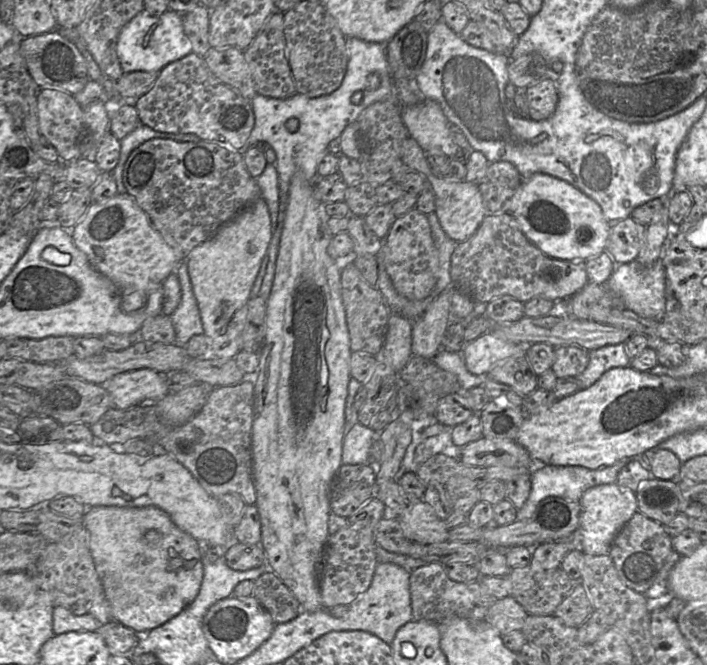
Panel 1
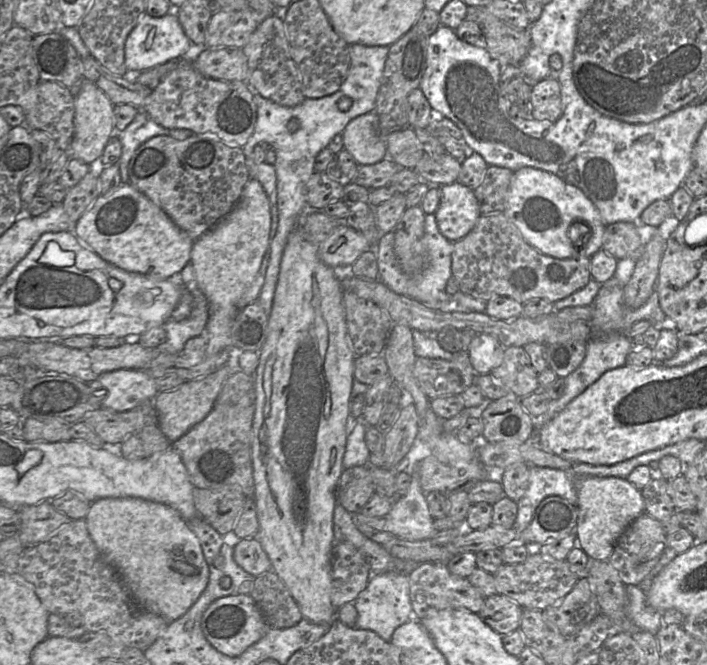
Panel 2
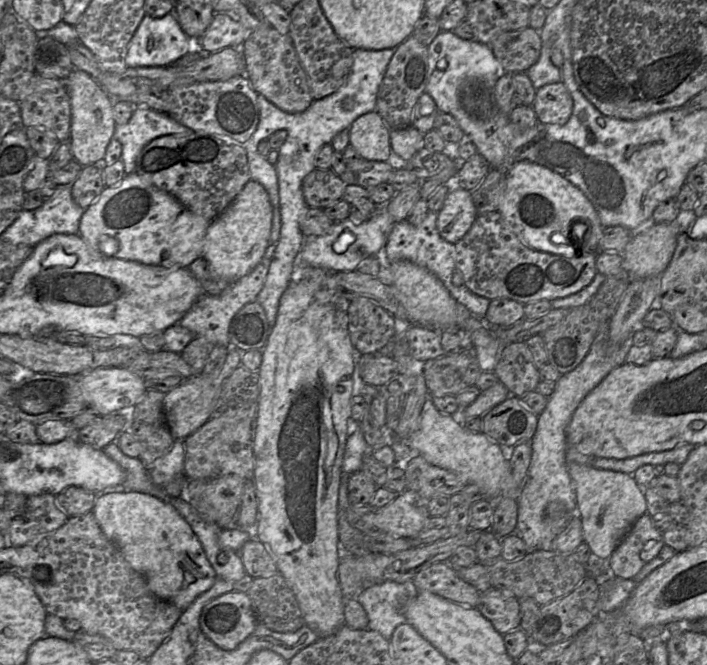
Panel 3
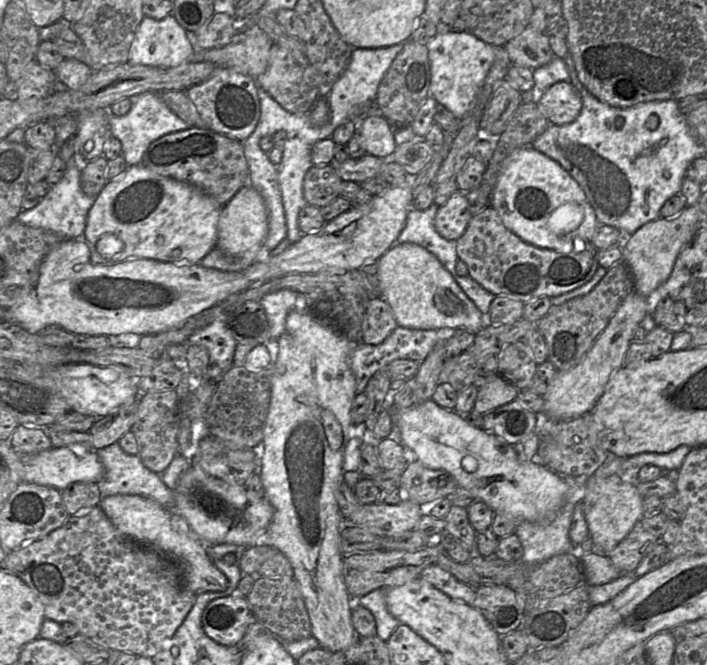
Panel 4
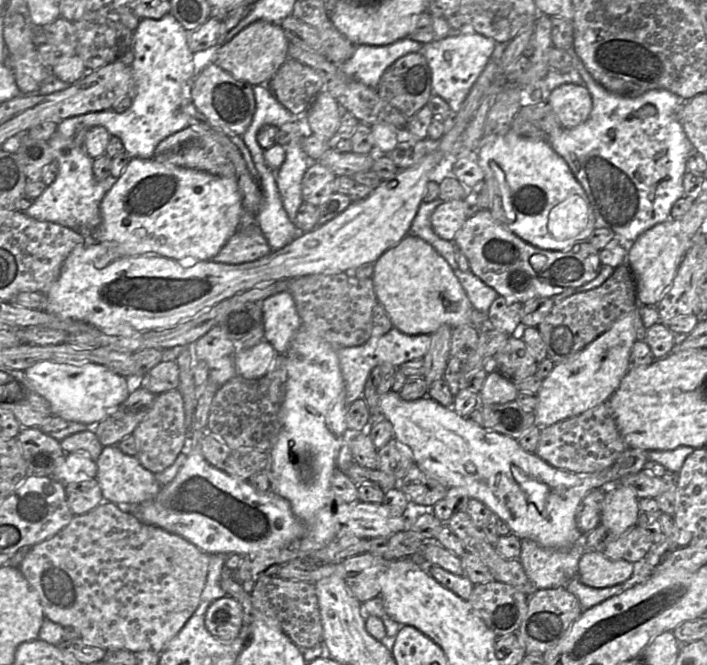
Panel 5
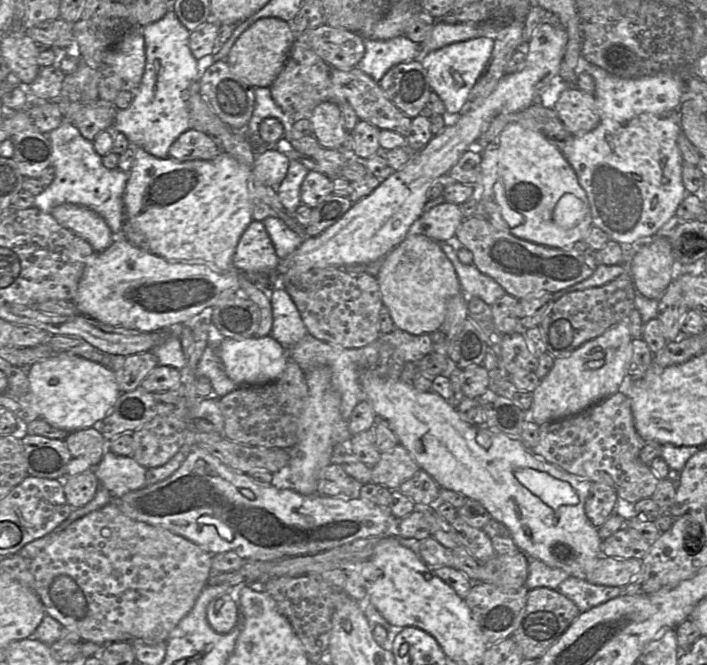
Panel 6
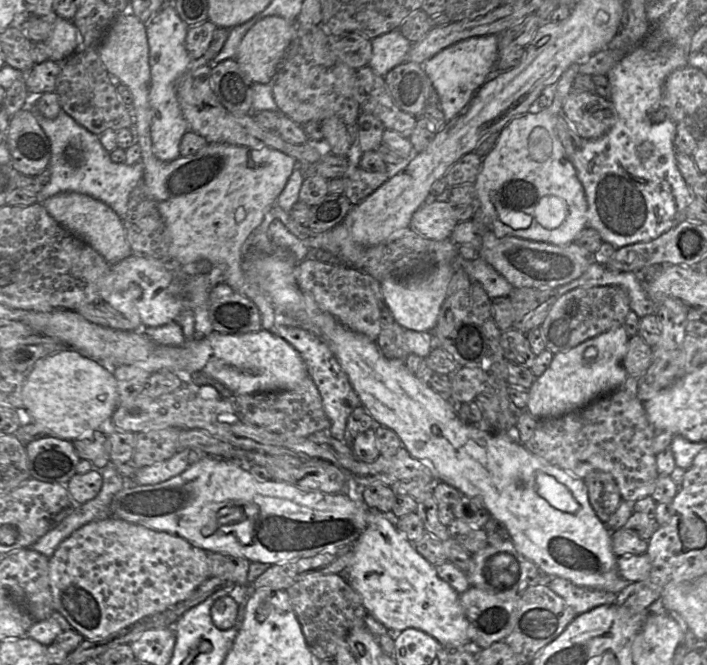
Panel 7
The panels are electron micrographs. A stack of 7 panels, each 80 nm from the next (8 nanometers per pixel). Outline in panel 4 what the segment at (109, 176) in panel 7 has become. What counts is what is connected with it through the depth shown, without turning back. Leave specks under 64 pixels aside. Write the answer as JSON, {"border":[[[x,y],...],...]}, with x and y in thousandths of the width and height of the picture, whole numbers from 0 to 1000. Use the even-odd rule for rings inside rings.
{"border":[[[110,233],[93,244],[93,257],[88,269],[72,280],[71,287],[55,307],[45,314],[31,316],[24,332],[44,341],[79,350],[95,359],[115,358],[122,340],[123,323],[134,304],[133,296],[122,293],[113,277],[116,242]]]}

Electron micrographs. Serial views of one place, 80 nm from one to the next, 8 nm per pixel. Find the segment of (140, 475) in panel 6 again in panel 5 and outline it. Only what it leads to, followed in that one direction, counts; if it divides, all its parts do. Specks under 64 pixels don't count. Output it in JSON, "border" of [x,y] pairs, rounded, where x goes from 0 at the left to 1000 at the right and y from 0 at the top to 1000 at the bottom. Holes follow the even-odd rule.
{"border":[[[165,669],[146,672],[136,696],[134,719],[143,732],[147,753],[151,752],[174,762],[188,762],[215,752],[229,734],[219,713],[202,702],[194,686],[174,681]]]}

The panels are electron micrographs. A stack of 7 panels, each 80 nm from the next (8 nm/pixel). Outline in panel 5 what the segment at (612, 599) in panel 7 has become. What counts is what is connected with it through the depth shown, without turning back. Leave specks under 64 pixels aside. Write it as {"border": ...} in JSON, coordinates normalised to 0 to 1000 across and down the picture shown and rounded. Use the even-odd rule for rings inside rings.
{"border":[[[897,863],[880,878],[859,884],[840,884],[825,878],[818,868],[808,872],[799,884],[816,898],[825,919],[832,917],[883,889],[900,881]]]}

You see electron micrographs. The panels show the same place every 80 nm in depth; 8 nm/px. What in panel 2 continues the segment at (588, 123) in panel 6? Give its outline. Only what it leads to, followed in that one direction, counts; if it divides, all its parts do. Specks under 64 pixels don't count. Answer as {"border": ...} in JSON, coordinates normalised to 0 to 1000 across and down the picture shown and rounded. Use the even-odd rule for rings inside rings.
{"border":[[[768,119],[752,129],[751,176],[757,180],[788,182],[796,173],[793,131],[785,119]]]}

